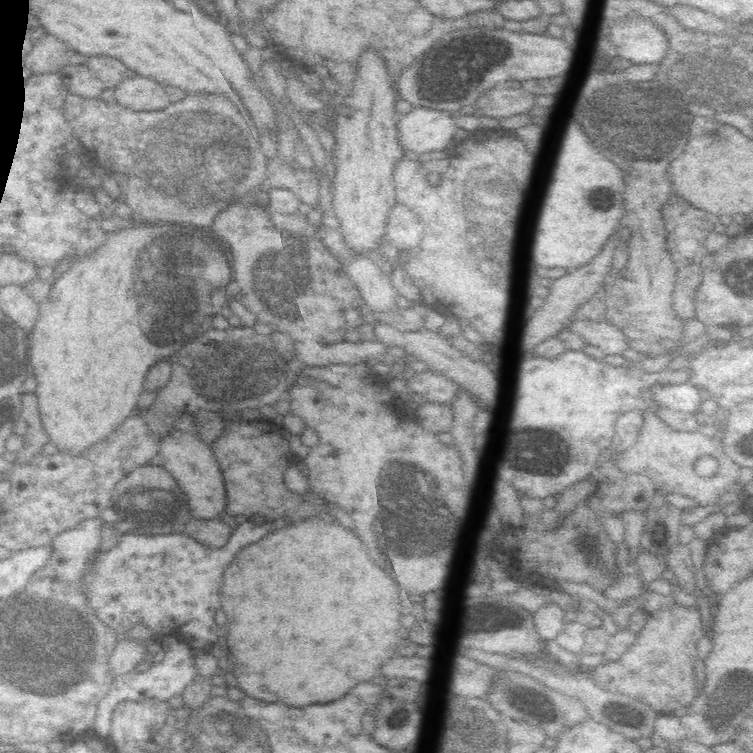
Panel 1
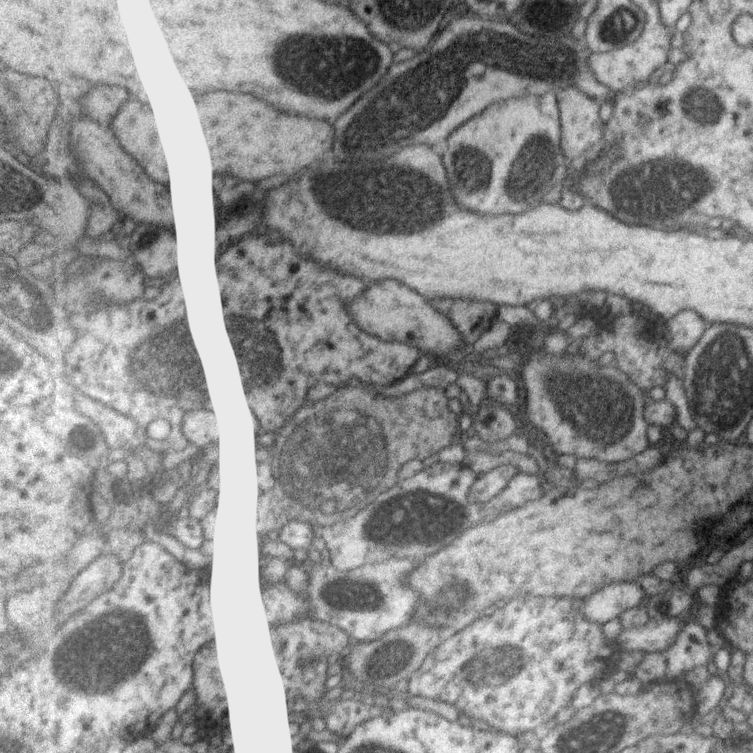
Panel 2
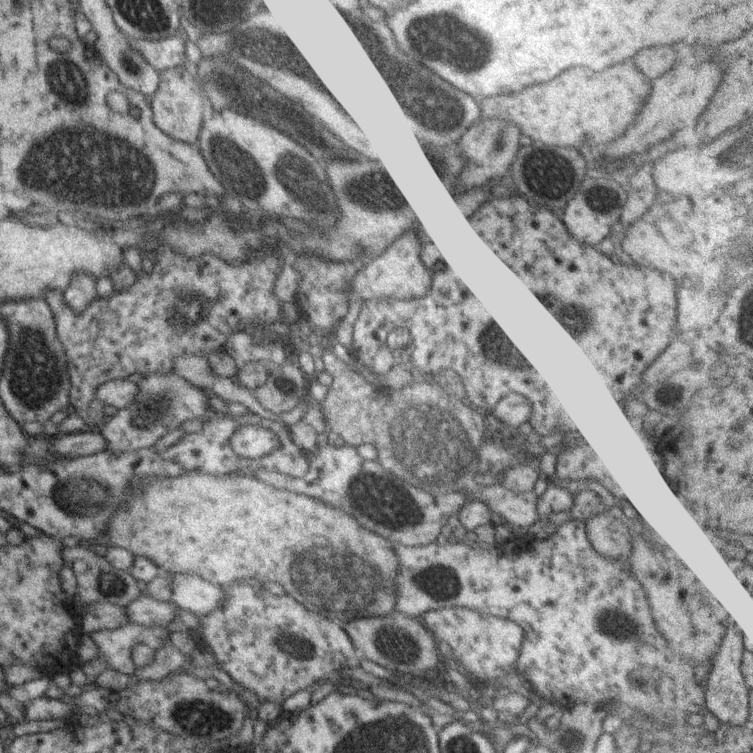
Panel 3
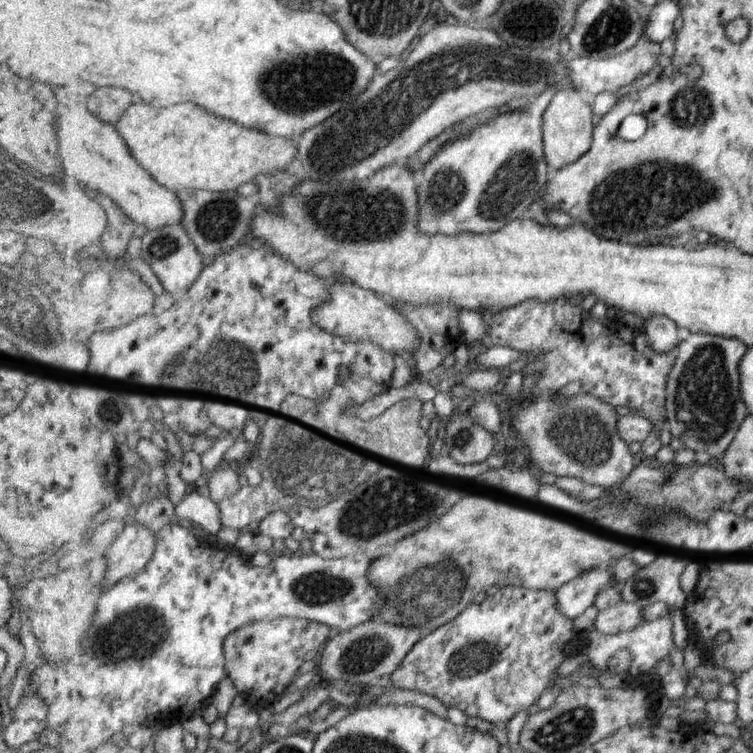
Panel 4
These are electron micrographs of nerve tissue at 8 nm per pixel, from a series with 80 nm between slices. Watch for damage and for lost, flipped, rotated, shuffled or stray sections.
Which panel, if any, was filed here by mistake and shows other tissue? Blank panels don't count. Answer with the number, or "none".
1

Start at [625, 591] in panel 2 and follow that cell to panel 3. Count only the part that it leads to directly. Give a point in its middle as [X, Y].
[191, 593]

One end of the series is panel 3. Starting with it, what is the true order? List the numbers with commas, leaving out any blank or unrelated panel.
3, 4, 2

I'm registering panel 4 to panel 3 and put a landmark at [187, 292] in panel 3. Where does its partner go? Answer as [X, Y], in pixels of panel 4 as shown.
[557, 324]

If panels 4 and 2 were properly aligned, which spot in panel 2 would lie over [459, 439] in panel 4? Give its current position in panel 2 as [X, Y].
[484, 415]

